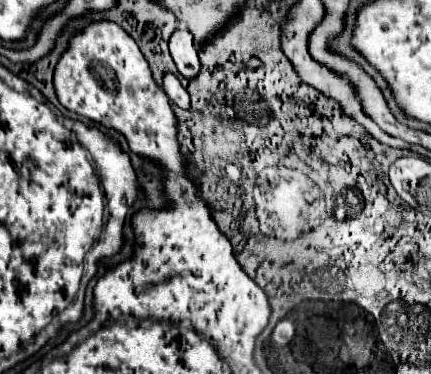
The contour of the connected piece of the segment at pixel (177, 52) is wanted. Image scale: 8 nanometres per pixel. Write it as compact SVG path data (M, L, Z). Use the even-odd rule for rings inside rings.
M177 29L169 41L171 57L185 79L195 79L201 71L197 49L193 47L193 35L187 29Z

